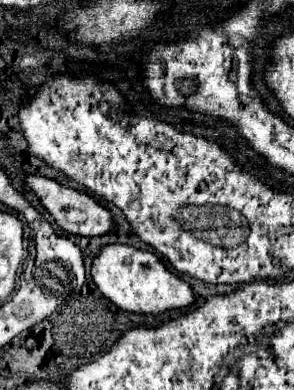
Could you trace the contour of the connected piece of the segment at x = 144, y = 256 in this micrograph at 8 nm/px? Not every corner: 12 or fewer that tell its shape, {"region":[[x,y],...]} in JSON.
{"region":[[106,245],[92,279],[128,313],[194,303],[154,253]]}

